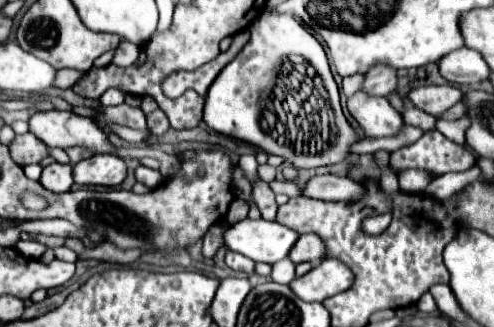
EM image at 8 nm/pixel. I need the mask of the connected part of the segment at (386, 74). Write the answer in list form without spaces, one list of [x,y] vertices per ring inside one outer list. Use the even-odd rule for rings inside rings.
[[[379,63],[369,69],[363,91],[373,93],[373,95],[389,95],[397,89],[397,69],[385,63]]]

